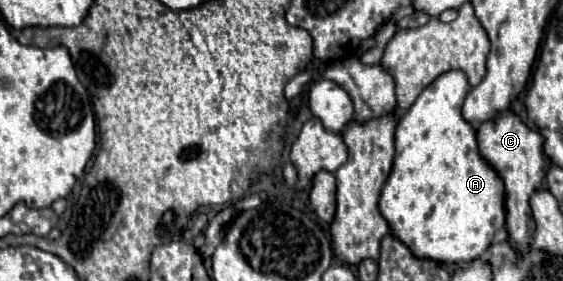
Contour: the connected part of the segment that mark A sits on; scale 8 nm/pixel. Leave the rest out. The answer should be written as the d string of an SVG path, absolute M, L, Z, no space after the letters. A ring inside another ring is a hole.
M462 70L440 74L408 108L396 126L396 156L392 172L380 194L380 212L388 220L392 232L418 258L432 258L446 264L460 264L478 258L490 244L494 234L504 226L504 182L496 170L480 156L476 130L462 116L462 104L470 90Z

